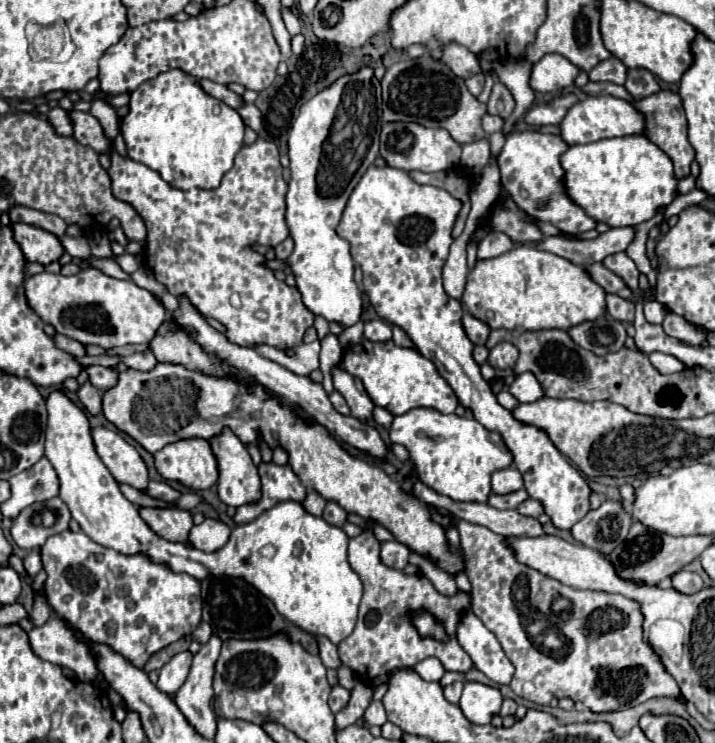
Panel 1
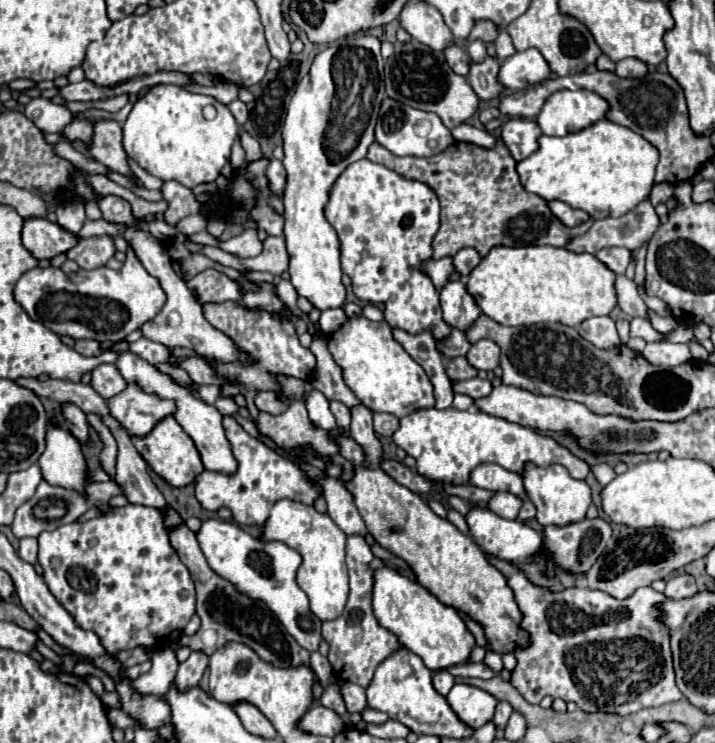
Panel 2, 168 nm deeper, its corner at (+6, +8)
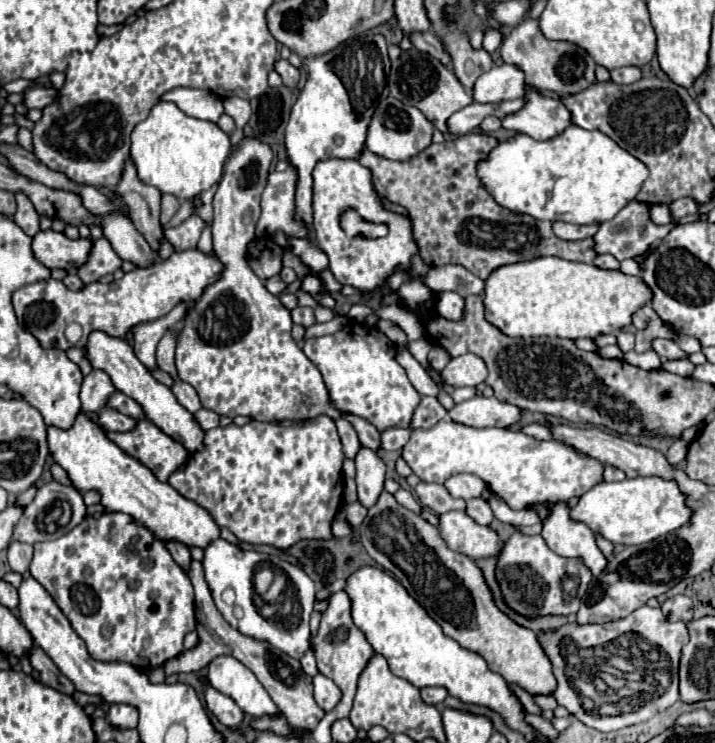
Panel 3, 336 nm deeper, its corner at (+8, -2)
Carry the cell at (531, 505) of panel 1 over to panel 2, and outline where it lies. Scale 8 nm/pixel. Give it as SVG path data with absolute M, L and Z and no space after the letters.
M495 492L489 502L487 502L487 508L491 512L495 512L497 516L501 518L507 518L507 520L515 520L517 518L517 512L521 508L521 500L509 492Z

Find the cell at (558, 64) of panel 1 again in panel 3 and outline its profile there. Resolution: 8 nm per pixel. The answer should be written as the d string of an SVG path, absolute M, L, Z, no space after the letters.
M511 64L493 66L489 72L481 74L473 88L473 100L487 104L487 102L503 102L515 100L525 96L525 78L523 70Z

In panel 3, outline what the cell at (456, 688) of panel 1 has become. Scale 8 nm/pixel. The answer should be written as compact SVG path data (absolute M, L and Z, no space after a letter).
M423 688L421 698L431 706L441 706L443 700L447 698L447 690L443 690L443 688Z

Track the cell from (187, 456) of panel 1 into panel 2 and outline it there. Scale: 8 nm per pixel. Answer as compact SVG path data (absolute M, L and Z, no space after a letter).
M165 416L163 420L159 420L153 430L145 436L131 436L133 446L139 450L139 454L143 456L143 460L151 466L151 470L155 470L161 478L165 478L169 484L173 486L187 486L193 482L193 476L197 476L197 472L201 472L203 462L201 456L193 444L193 440L189 440L189 436L185 436L183 428L173 420L173 416Z

